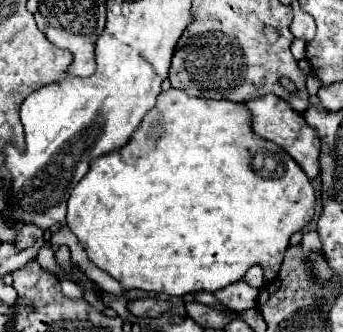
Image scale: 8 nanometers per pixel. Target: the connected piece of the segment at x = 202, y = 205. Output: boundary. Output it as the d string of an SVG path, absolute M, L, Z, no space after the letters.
M170 88L168 92L162 92L158 96L158 104L142 118L140 126L136 128L128 144L124 144L118 152L104 154L92 160L88 174L76 184L76 188L70 194L66 220L68 220L68 228L76 234L76 238L88 252L88 258L98 268L114 276L122 284L122 288L138 288L146 292L166 292L170 296L184 296L200 290L216 292L220 288L226 288L242 280L246 270L252 266L262 266L262 268L270 268L272 272L278 272L282 266L290 236L310 224L310 220L314 218L314 208L316 208L316 192L308 176L288 152L278 148L270 140L264 140L258 134L254 134L252 114L246 108L246 104L236 104L230 100L194 98L194 96L188 96L184 90Z

